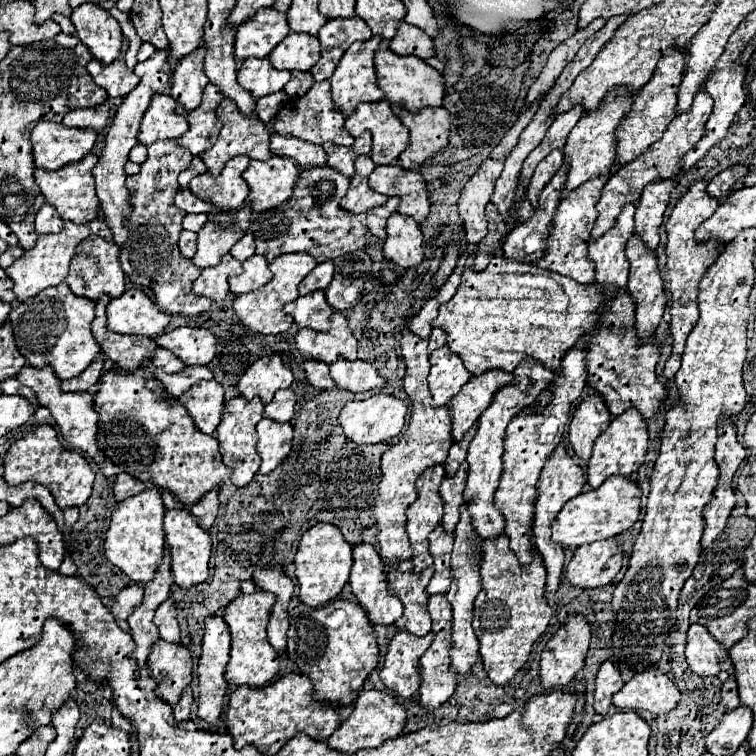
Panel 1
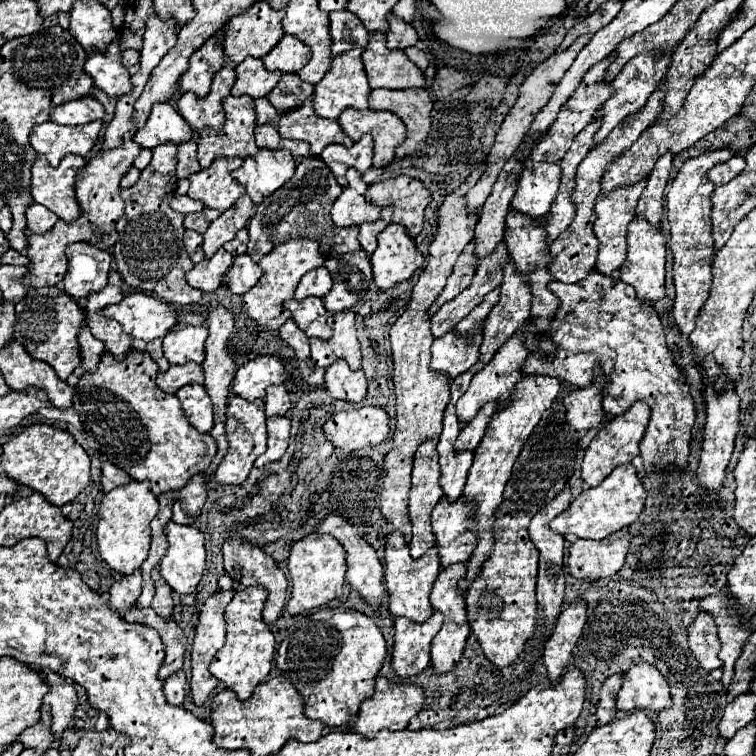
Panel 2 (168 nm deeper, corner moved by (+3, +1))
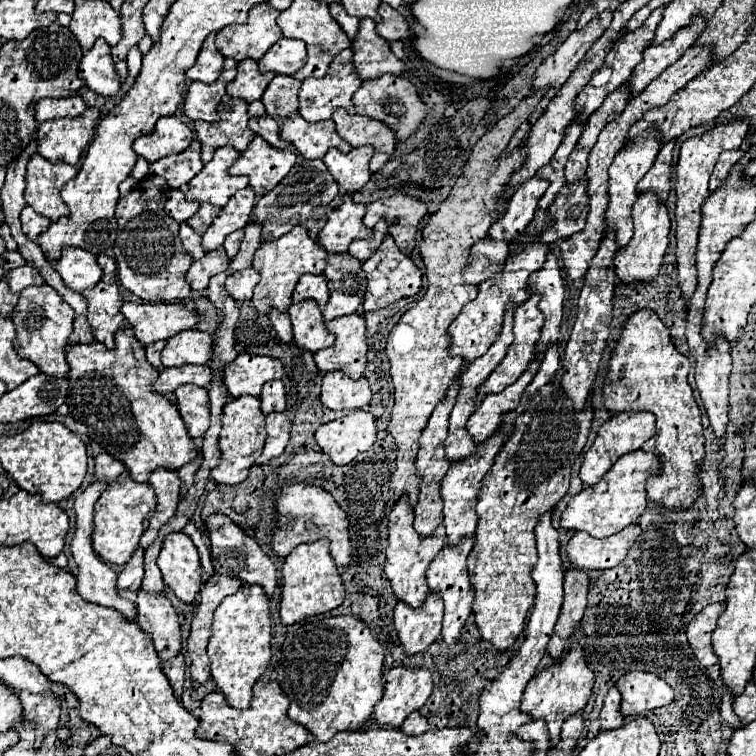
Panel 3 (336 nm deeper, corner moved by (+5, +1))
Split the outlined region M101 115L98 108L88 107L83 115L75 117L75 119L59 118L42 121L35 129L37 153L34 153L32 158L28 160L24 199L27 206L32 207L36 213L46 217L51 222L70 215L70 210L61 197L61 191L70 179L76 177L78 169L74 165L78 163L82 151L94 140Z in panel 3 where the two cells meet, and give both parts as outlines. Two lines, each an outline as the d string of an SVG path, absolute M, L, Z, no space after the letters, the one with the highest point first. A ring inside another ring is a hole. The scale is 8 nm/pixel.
M88 107L83 115L75 119L59 118L39 122L35 129L37 153L48 161L78 163L82 151L94 140L101 117L98 108Z
M34 153L28 160L25 173L24 199L27 206L51 222L68 217L70 210L61 197L61 191L77 173L78 169L69 163L48 161Z

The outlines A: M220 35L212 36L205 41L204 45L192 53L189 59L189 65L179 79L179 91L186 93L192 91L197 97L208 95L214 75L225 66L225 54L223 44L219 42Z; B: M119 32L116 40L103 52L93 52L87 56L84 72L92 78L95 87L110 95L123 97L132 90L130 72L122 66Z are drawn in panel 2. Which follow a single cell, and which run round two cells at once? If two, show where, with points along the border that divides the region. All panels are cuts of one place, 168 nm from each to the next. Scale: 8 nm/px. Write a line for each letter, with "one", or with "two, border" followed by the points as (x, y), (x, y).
A: one
B: one

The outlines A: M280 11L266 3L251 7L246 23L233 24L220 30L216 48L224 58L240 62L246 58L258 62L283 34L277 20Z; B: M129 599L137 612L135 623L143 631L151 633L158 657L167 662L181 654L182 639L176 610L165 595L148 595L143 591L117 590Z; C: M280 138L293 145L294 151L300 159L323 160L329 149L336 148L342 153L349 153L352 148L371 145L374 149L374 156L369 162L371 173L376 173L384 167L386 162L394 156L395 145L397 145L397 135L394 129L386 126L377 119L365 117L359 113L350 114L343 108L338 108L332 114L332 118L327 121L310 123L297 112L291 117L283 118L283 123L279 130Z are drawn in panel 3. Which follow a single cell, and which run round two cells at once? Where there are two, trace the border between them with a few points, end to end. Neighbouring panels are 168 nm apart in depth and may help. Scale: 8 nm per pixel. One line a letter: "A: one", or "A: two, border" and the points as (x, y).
A: one
B: one
C: two, border (332, 118), (335, 130), (353, 147)

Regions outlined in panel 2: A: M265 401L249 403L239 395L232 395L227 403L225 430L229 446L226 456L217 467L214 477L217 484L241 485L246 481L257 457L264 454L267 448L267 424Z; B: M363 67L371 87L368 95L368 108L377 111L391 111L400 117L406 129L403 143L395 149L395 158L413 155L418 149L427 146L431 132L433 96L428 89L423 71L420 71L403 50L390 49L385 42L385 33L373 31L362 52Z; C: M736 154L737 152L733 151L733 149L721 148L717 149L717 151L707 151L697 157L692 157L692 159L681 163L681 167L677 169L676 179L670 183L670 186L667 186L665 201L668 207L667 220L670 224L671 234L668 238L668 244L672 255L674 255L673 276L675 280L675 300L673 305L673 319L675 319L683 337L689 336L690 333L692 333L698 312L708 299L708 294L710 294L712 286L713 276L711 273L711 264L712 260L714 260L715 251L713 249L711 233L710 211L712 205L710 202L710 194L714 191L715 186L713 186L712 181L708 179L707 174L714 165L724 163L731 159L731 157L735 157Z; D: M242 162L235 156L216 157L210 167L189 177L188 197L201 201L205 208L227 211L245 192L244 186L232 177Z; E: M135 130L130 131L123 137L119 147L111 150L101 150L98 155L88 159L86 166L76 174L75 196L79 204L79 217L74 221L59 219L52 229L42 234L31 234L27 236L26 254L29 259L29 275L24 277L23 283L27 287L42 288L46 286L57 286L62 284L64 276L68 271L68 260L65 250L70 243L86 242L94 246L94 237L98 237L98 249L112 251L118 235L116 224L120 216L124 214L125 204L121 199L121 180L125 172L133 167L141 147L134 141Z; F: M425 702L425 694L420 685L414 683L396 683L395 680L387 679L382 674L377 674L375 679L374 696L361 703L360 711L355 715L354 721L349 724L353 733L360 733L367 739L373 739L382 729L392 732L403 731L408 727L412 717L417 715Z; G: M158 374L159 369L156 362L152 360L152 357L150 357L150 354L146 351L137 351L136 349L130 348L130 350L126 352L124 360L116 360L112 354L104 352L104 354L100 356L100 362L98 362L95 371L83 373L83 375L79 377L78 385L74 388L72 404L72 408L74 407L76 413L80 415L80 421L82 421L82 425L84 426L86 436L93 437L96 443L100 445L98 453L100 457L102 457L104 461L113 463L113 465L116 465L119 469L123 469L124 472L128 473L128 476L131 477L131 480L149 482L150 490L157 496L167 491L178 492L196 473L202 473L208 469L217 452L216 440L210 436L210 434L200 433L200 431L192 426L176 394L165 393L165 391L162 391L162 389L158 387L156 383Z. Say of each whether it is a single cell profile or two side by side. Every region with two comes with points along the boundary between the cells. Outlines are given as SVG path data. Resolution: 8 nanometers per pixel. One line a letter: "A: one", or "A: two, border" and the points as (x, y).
A: one
B: two, border (427, 87), (379, 87), (371, 89)
C: one
D: one
E: one
F: one
G: one

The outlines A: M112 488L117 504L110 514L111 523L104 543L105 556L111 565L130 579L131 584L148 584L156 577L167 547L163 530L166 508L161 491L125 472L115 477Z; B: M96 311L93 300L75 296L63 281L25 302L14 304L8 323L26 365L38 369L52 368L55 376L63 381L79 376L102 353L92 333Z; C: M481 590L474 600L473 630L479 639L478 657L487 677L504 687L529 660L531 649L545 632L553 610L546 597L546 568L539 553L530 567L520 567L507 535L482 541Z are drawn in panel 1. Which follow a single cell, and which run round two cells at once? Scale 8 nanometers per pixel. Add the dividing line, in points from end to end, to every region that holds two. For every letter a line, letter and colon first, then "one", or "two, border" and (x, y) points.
A: two, border (149, 486), (133, 495), (117, 503)
B: one
C: one

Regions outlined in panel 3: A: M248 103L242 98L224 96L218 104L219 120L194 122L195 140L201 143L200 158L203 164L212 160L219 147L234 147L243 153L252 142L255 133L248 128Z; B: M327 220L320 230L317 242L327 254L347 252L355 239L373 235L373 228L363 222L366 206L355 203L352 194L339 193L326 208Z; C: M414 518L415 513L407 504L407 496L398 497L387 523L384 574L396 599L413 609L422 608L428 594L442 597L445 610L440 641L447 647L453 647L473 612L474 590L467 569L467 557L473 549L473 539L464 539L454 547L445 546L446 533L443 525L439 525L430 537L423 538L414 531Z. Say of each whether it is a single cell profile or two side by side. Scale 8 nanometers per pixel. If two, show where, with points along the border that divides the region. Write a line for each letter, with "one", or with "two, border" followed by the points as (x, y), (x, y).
A: one
B: one
C: two, border (444, 545), (429, 563), (429, 567), (425, 572), (426, 584), (431, 593)

